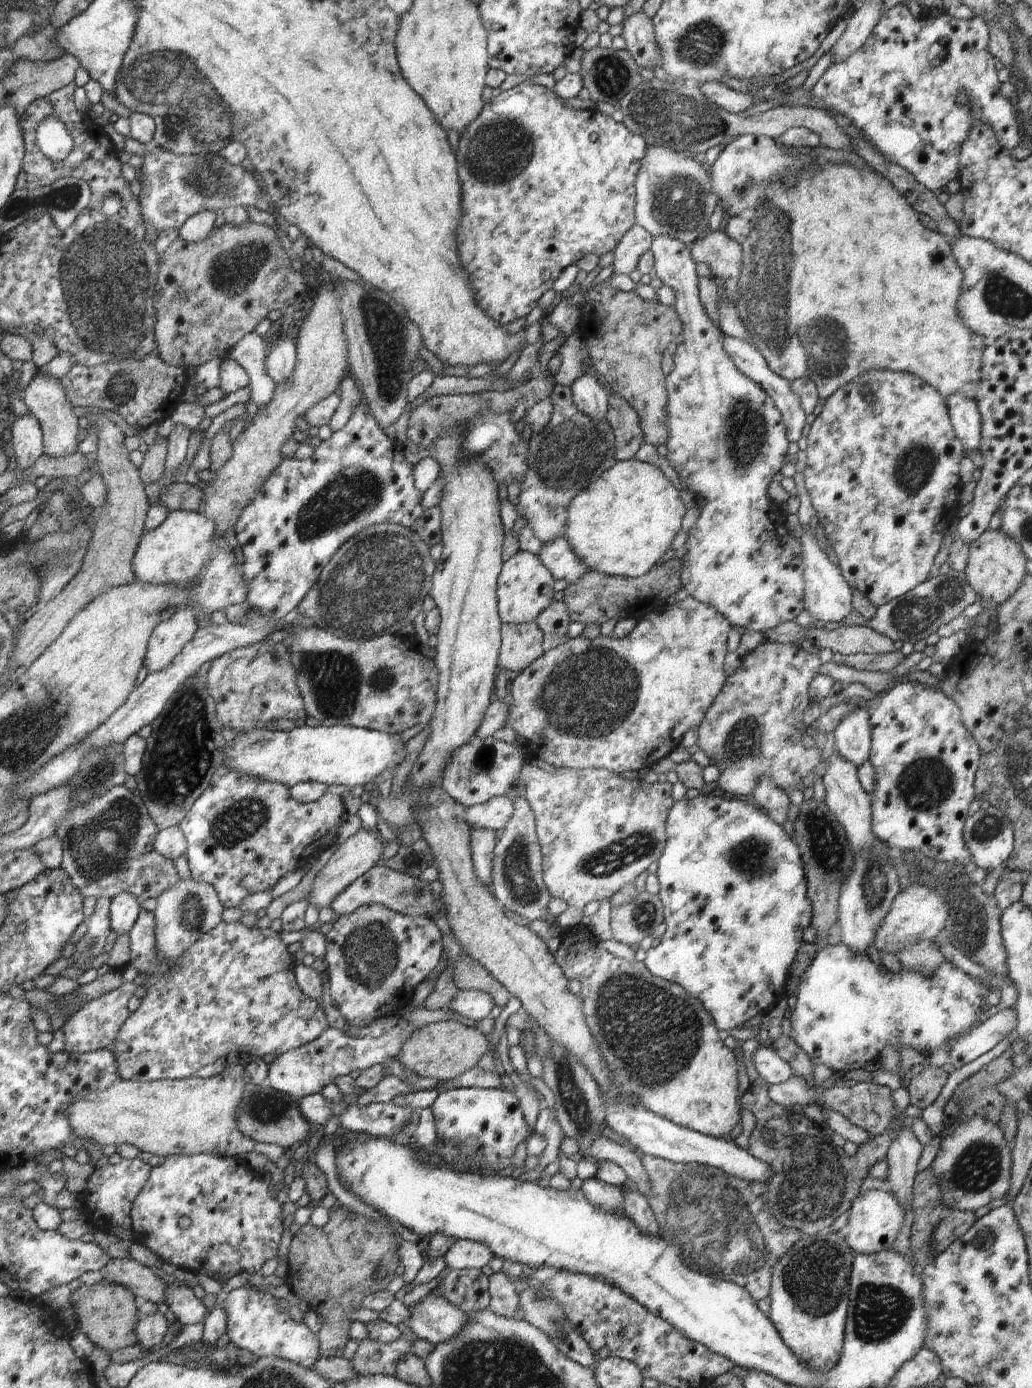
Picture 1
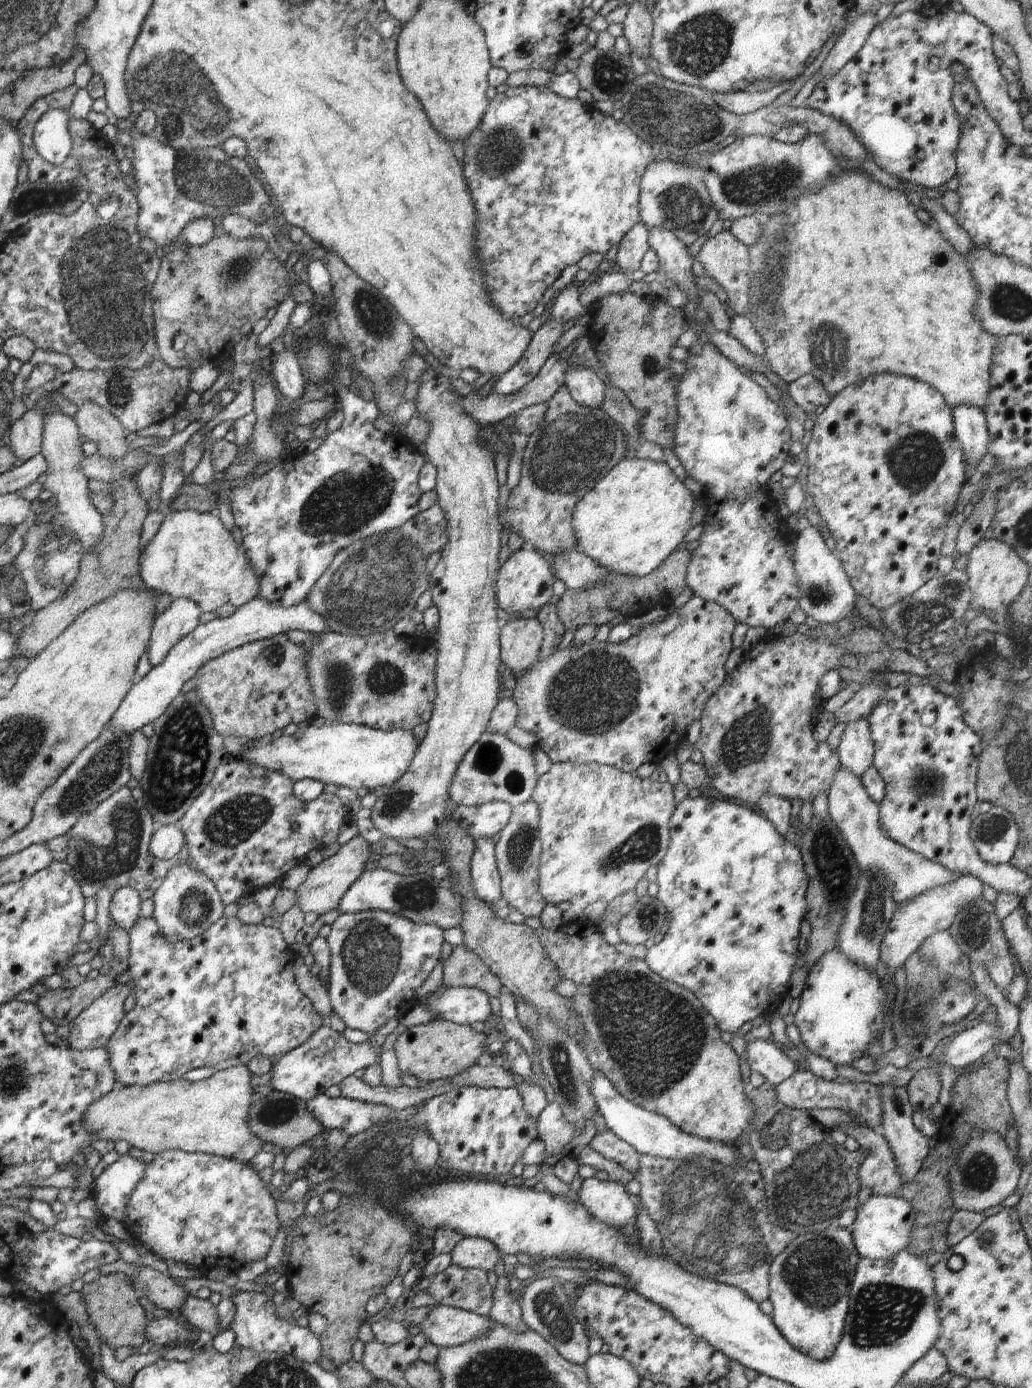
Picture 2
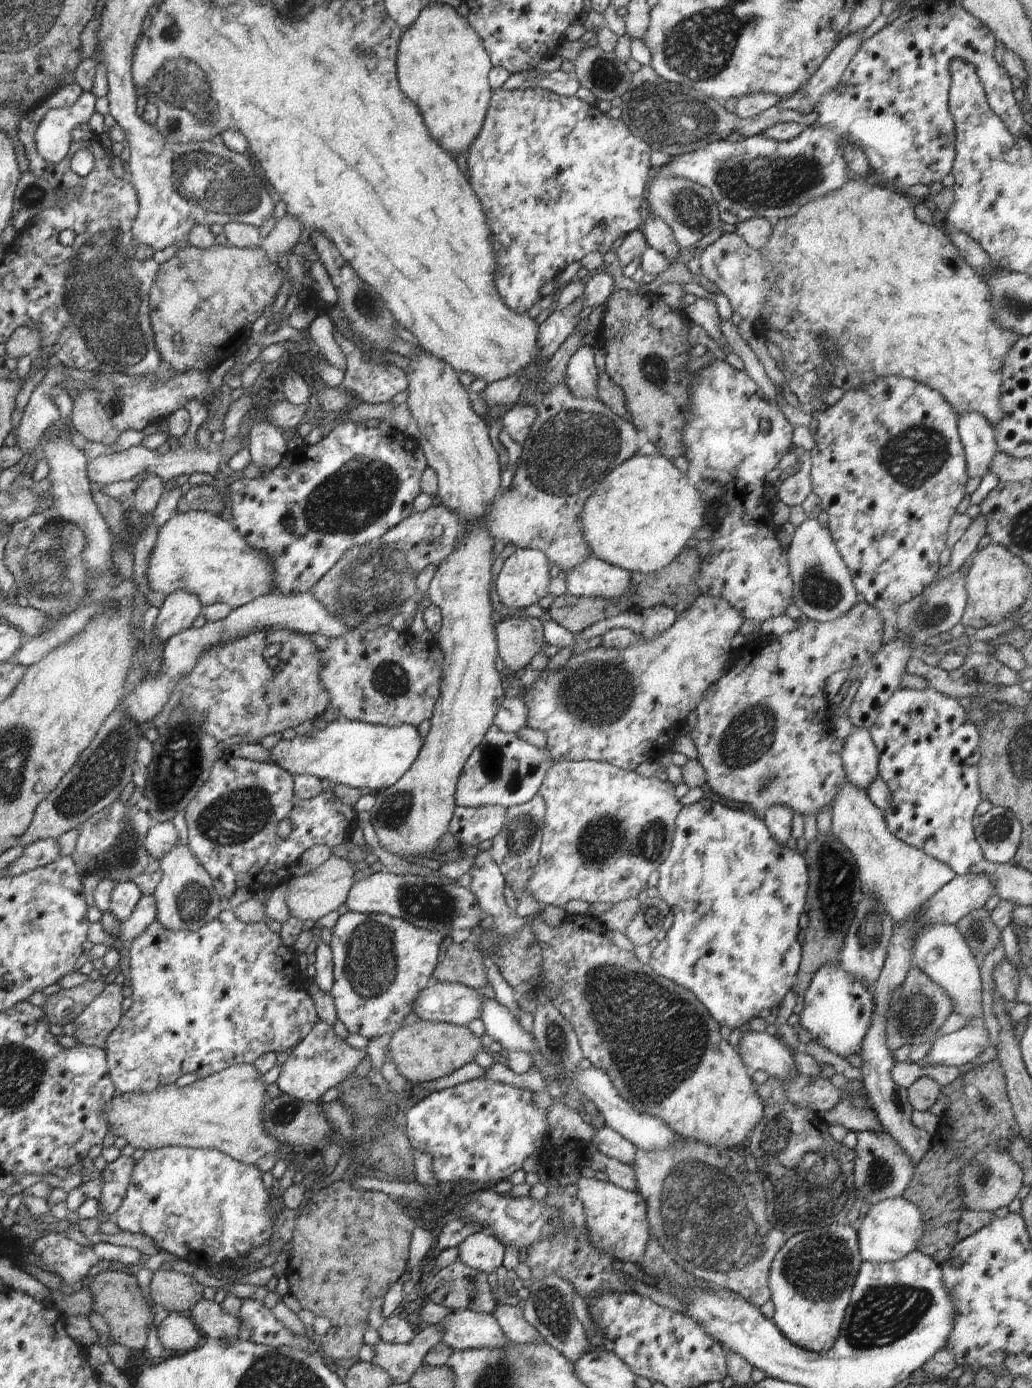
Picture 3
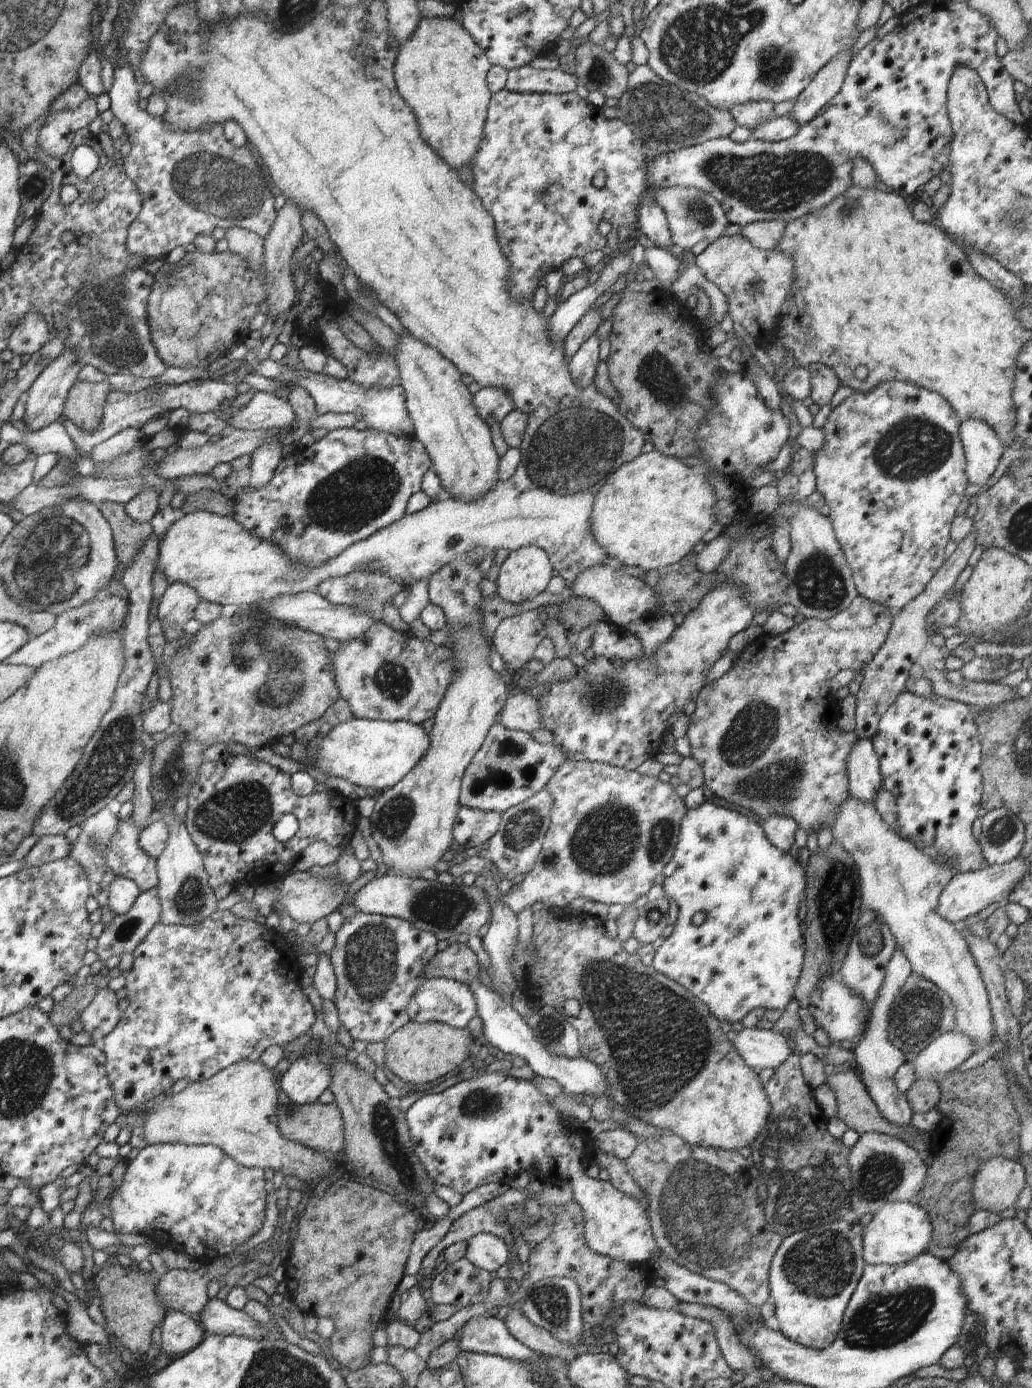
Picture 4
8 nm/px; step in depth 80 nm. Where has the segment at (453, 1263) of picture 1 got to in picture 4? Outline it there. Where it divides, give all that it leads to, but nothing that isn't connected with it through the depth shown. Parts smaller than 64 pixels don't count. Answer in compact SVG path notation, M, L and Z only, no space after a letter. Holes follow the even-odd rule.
M480 1233L467 1240L465 1258L476 1268L494 1272L506 1264L510 1250L500 1237L492 1233Z

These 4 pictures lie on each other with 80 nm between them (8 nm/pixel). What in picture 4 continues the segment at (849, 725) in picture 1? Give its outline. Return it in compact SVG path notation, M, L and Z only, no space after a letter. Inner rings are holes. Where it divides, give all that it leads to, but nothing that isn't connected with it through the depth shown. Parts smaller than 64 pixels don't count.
M858 739L858 742L852 746L848 754L848 781L849 794L856 800L862 800L866 804L874 804L878 790L883 787L881 773L879 770L879 760L871 740Z

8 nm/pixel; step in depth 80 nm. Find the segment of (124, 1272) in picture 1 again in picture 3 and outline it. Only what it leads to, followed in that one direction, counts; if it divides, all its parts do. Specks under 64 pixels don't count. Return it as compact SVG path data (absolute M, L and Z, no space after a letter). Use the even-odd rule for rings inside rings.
M158 1269L152 1274L150 1296L156 1306L169 1313L188 1314L203 1299L204 1288L193 1276Z

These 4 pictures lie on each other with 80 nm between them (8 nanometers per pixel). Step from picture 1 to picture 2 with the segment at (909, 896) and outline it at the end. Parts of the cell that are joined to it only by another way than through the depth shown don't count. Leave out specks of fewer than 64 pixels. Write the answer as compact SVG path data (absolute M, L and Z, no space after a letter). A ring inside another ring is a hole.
M960 875L956 880L951 881L946 885L940 885L934 890L928 890L904 904L898 904L894 910L892 922L888 924L888 932L884 934L884 940L880 944L881 961L889 969L890 976L894 976L898 968L904 968L908 956L920 949L924 944L924 940L942 932L942 930L950 929L956 914L970 902L976 902L983 896L983 885L980 878L973 875Z

